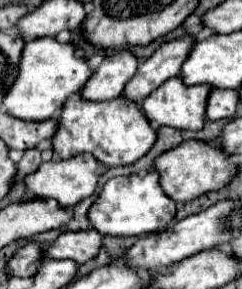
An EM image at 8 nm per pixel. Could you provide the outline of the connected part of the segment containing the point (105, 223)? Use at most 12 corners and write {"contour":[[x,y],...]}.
{"contour":[[159,175],[109,179],[89,207],[105,237],[155,233],[175,217]]}

